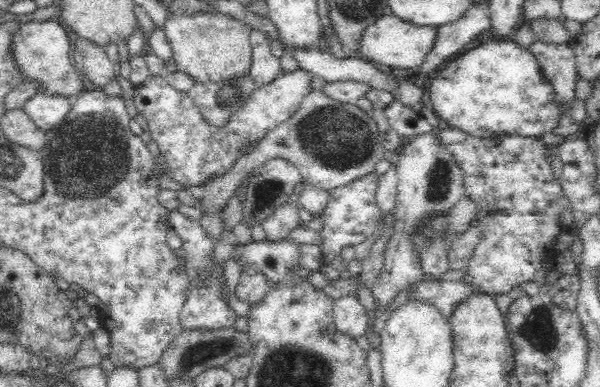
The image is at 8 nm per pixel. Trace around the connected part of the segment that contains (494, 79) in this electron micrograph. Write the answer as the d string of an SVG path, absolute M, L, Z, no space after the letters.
M486 41L480 47L445 63L430 81L428 99L434 114L468 138L500 136L540 138L559 125L556 95L528 48L512 41Z

